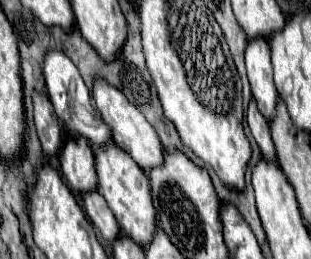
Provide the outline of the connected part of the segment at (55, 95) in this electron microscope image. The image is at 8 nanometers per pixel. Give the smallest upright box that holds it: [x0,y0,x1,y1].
[43,50,111,146]

